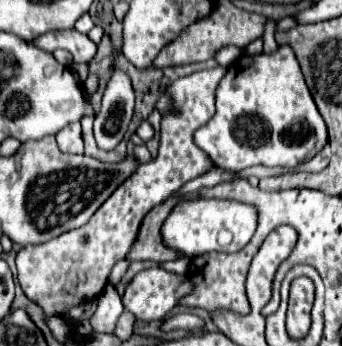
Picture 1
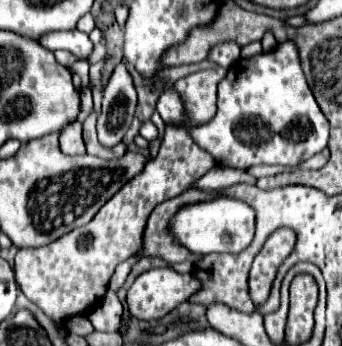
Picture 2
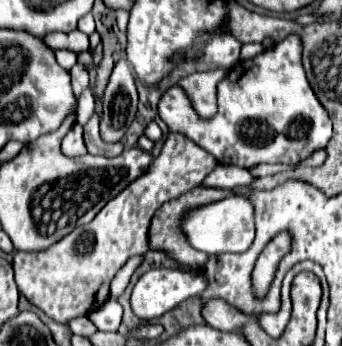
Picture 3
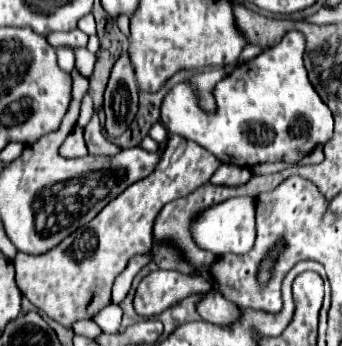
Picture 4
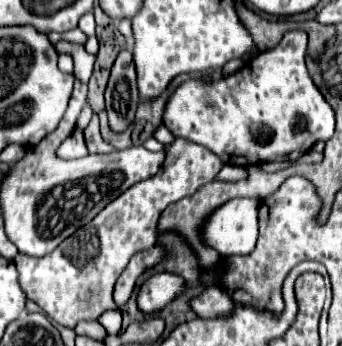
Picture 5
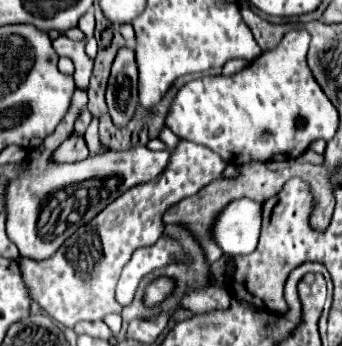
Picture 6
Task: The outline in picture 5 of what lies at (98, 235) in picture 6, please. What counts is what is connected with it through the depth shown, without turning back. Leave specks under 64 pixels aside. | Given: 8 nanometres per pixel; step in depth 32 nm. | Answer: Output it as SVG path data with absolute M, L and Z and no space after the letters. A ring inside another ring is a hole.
M176 138L168 148L162 170L146 182L138 182L112 200L94 220L78 228L52 254L32 258L18 254L14 264L20 274L20 284L26 296L36 302L52 320L74 328L80 320L98 320L106 310L118 310L112 300L112 288L138 250L148 250L156 244L156 224L164 208L184 196L192 196L200 186L212 182L224 162L204 146Z

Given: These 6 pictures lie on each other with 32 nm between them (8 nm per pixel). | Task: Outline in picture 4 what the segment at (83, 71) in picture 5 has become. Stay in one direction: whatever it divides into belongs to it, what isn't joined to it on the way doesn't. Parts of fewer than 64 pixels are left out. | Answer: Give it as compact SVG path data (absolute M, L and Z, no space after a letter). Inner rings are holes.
M72 48L72 52L76 56L76 70L82 76L90 76L92 68L94 68L94 62L96 62L96 56L90 54L86 48Z

